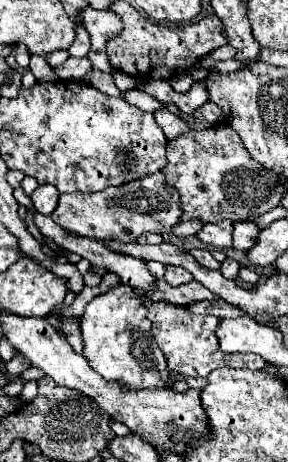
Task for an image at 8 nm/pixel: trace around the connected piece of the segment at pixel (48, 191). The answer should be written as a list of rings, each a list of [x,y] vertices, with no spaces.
[[[37,186],[37,190],[31,194],[33,206],[39,214],[51,214],[57,208],[57,200],[59,200],[59,192],[55,186]]]

